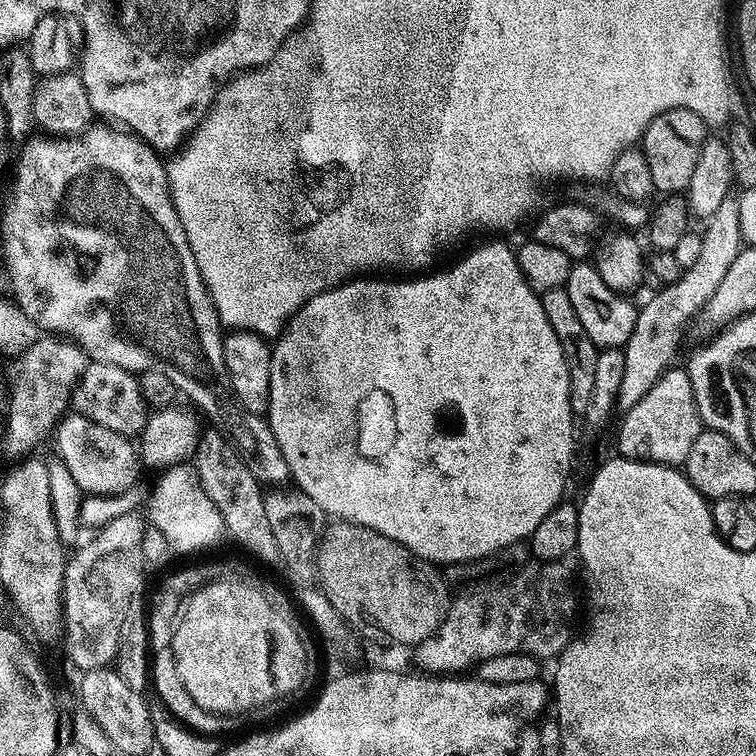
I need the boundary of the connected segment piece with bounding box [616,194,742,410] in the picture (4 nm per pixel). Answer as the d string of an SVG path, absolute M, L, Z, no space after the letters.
M730 194L712 217L707 219L708 230L702 234L702 254L694 262L694 266L683 269L677 284L661 287L657 296L645 302L636 314L634 334L630 334L622 351L626 358L626 370L622 370L622 386L618 390L617 405L627 410L638 406L642 398L646 398L646 390L660 380L660 375L668 371L676 356L676 347L680 344L680 335L684 327L692 320L692 315L699 313L704 304L718 290L722 278L726 278L726 270L738 258L742 247L742 230L738 222L737 197Z

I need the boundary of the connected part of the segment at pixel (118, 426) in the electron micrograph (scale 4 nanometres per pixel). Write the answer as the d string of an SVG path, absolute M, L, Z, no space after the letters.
M89 363L88 369L72 391L71 407L79 415L98 422L98 426L106 426L106 430L114 430L114 434L129 438L139 437L145 426L146 405L142 398L140 381L122 366Z

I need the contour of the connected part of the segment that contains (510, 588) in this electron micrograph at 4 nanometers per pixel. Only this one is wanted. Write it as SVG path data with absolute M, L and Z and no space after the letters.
M558 560L529 562L511 578L505 579L508 580L505 584L484 588L481 592L468 592L457 600L455 597L448 605L442 626L438 626L430 638L415 645L415 667L428 674L462 674L466 668L475 669L482 661L498 658L502 654L521 652L544 662L559 657L564 647L574 638L572 623L576 620L576 584L572 581L572 572L568 566Z

